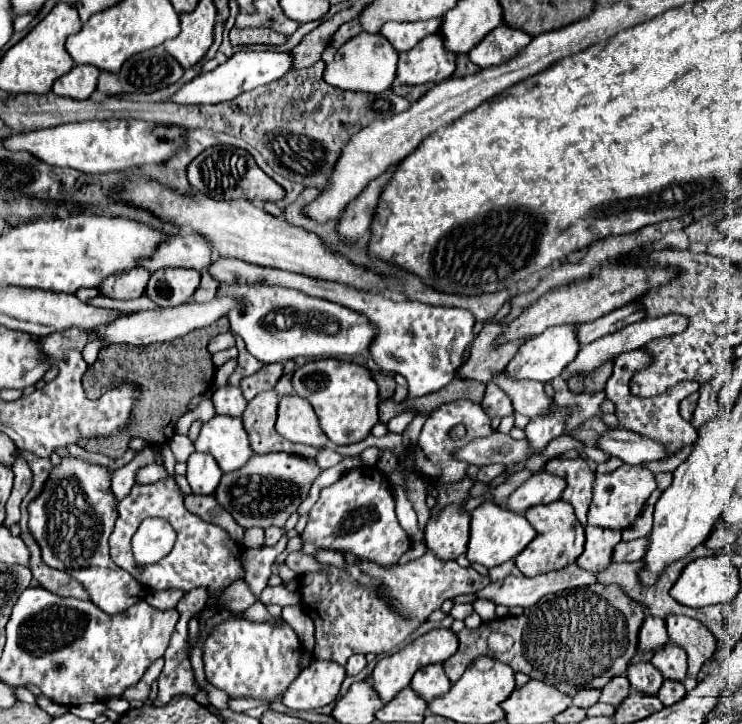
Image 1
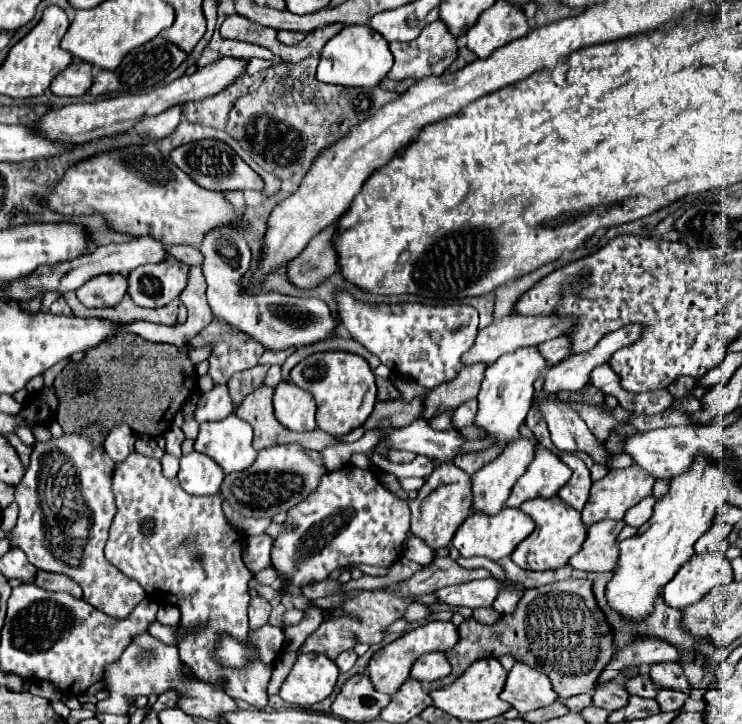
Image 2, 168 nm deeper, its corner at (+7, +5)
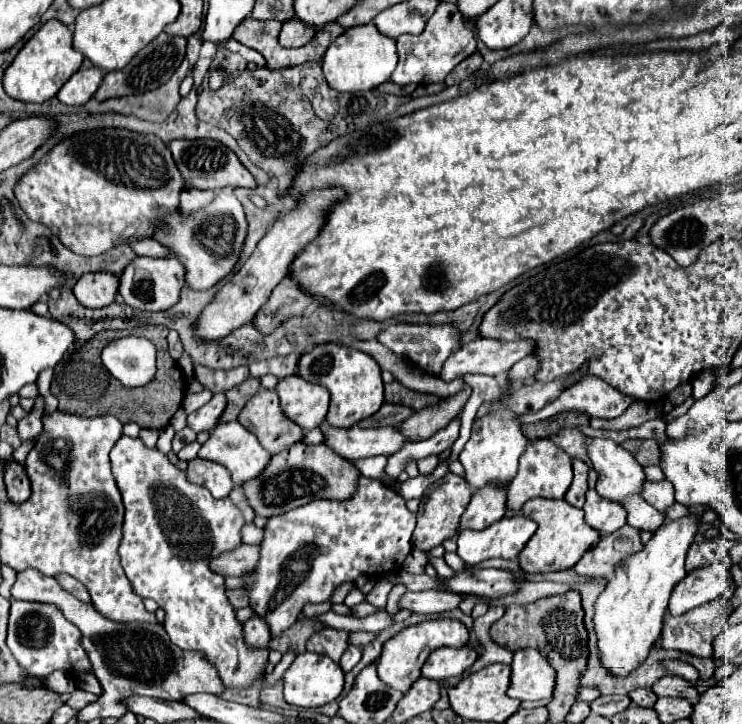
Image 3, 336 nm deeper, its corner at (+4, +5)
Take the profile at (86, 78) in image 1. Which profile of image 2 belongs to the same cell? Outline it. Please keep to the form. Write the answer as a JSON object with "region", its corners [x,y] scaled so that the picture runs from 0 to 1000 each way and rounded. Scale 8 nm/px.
{"region":[[[97,86],[73,108],[67,127],[75,133],[111,133],[124,119],[124,91],[119,86]]]}

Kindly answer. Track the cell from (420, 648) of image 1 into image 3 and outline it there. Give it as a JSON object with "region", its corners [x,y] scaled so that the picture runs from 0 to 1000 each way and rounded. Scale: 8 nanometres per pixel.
{"region":[[[592,854],[592,856],[567,859],[562,865],[551,865],[516,890],[513,909],[508,912],[508,931],[522,948],[527,948],[538,956],[549,956],[554,950],[554,945],[565,936],[567,920],[575,912],[578,901],[597,895],[597,892],[619,895],[619,892],[627,892],[629,884],[632,884],[632,870],[619,856]]]}

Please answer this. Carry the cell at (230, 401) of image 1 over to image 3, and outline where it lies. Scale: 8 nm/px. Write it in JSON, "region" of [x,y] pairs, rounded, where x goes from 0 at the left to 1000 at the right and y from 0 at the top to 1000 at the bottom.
{"region":[[[287,544],[287,550],[276,561],[271,561],[268,566],[263,566],[260,572],[252,575],[252,588],[263,597],[284,594],[295,583],[303,561],[306,561],[303,544]]]}

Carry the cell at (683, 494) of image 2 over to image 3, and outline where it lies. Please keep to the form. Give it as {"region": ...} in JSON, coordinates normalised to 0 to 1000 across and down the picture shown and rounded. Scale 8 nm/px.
{"region":[[[939,696],[926,702],[929,710],[891,724],[867,760],[845,768],[832,779],[826,798],[802,831],[802,873],[807,881],[807,901],[813,920],[829,934],[842,934],[856,925],[869,909],[875,895],[891,878],[894,848],[910,807],[926,793],[923,771],[929,754],[937,749],[945,713],[953,699]]]}

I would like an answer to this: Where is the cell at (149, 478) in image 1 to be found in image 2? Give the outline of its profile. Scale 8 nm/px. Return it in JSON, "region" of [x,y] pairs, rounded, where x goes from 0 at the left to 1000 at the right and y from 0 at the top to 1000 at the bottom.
{"region":[[[224,624],[224,627],[221,627],[221,657],[224,657],[224,660],[235,660],[235,657],[240,655],[240,649],[243,649],[243,635],[235,633],[235,630],[229,630],[229,627]]]}

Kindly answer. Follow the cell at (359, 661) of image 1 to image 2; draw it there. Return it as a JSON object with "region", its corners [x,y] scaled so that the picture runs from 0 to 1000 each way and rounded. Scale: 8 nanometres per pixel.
{"region":[[[466,898],[466,901],[461,901],[456,909],[453,909],[453,917],[456,917],[456,923],[461,925],[461,928],[469,928],[474,920],[477,920],[477,914],[480,914],[480,901],[477,898]]]}

